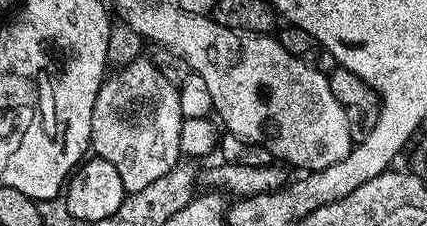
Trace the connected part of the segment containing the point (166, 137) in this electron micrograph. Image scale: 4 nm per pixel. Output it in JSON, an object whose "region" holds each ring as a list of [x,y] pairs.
{"region":[[[137,59],[128,65],[113,68],[100,84],[100,90],[94,99],[90,149],[95,156],[106,159],[106,163],[118,170],[125,194],[142,191],[142,187],[147,187],[154,183],[154,179],[166,175],[166,171],[170,171],[170,167],[174,167],[182,157],[178,147],[178,131],[182,131],[185,118],[178,103],[180,90],[177,82],[166,79],[155,60],[144,60]]]}

